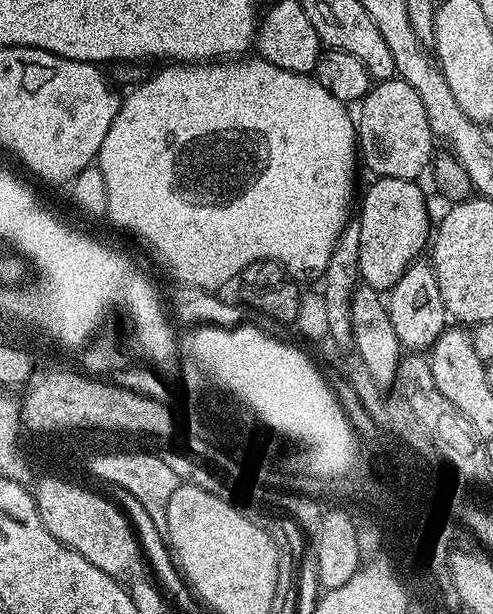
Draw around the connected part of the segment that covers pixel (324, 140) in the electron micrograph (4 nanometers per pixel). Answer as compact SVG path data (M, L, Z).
M246 56L241 60L214 60L209 64L167 66L170 66L167 70L152 75L147 82L140 83L127 98L121 99L112 128L108 128L104 144L100 144L96 165L108 188L108 218L118 228L127 225L137 227L139 239L150 241L149 245L154 250L162 248L162 258L178 273L179 283L198 286L202 290L217 291L217 286L222 286L233 278L237 279L242 270L248 268L248 264L259 262L261 258L276 260L291 275L322 276L350 218L350 181L354 178L354 158L356 162L356 122L351 111L350 114L346 111L349 110L347 103L336 100L336 96L332 96L328 88L320 85L317 78L276 68L276 64L265 62L257 56Z

